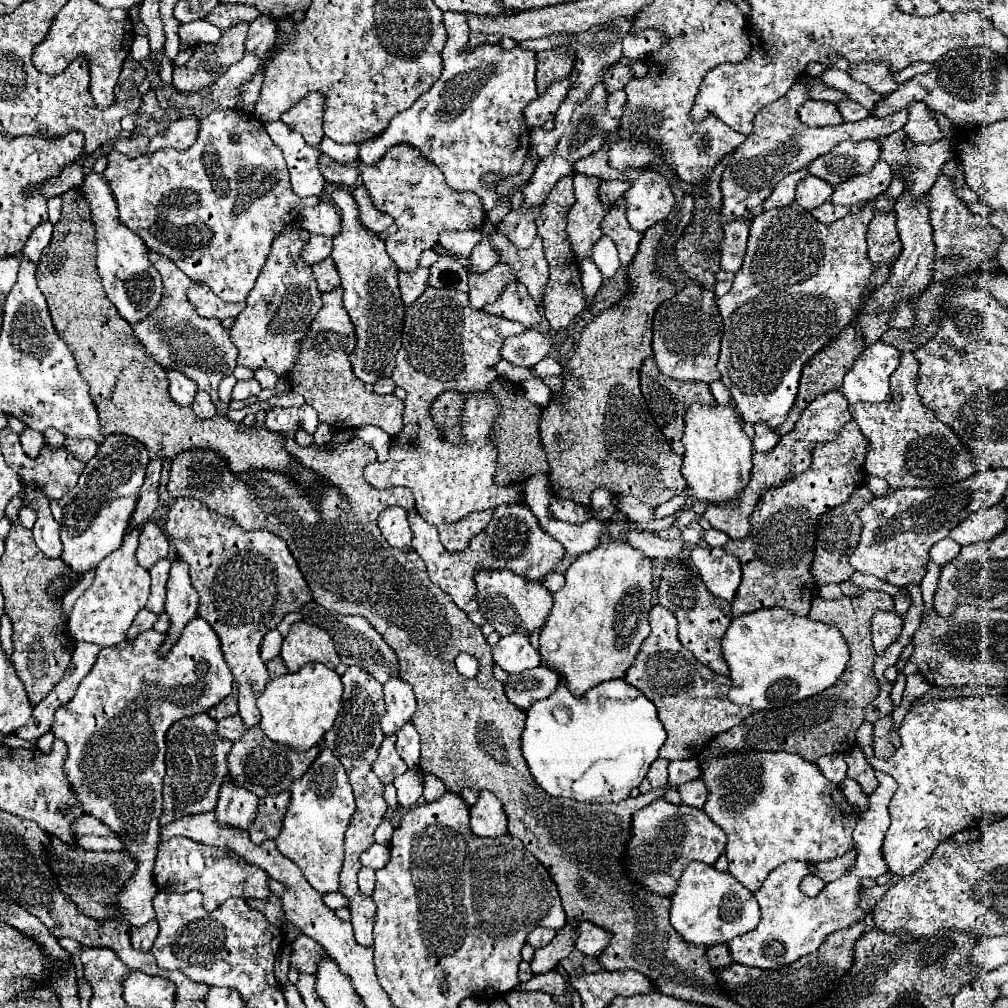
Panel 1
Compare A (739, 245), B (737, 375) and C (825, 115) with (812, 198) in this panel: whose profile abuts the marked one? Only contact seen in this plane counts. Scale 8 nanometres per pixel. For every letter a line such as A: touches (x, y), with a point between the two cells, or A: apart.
A: apart
B: touches (802, 206)
C: apart

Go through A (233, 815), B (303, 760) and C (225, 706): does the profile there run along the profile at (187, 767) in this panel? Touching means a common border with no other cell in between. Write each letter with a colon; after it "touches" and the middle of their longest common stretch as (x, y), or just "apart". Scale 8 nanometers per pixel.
A: touches (218, 793)
B: touches (227, 759)
C: touches (211, 717)

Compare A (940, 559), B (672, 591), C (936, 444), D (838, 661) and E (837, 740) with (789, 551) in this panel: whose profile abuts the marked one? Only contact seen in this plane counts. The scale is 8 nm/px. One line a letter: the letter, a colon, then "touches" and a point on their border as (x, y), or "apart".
A: apart
B: touches (730, 609)
C: touches (865, 438)
D: touches (771, 607)
E: touches (810, 606)

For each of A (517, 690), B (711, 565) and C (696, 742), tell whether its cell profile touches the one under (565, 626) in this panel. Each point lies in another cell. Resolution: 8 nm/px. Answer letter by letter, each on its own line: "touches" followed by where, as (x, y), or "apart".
A: touches (552, 670)
B: apart
C: touches (643, 641)

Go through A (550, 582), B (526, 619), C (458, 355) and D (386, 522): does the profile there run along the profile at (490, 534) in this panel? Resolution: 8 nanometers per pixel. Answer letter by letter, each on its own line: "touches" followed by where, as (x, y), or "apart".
A: touches (547, 573)
B: touches (498, 569)
C: touches (423, 518)
D: touches (410, 528)

